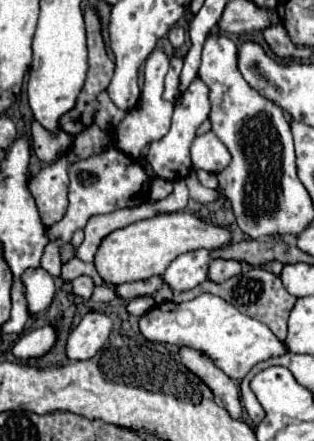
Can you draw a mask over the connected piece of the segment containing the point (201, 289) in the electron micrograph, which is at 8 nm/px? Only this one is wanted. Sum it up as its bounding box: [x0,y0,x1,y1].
[173,268,297,340]

